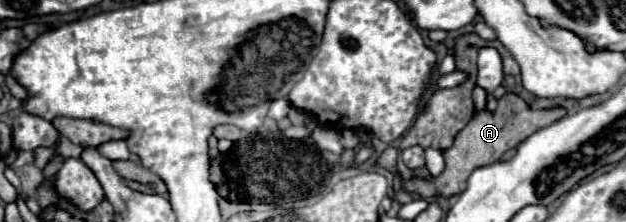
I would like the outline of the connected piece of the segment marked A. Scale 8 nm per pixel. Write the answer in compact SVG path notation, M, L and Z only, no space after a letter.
M505 93L499 99L497 111L489 113L489 111L477 111L473 115L473 119L467 123L467 127L455 137L455 143L451 149L445 149L445 171L431 181L425 179L411 179L407 183L407 191L415 191L421 197L433 197L433 195L443 195L443 197L451 197L455 193L461 193L465 189L465 183L469 179L469 175L477 169L477 167L485 167L489 163L499 161L499 157L517 147L521 141L525 141L529 135L533 135L533 131L539 131L541 127L547 127L549 123L555 123L557 119L561 119L565 115L565 109L545 109L545 111L531 111L527 107L527 103L517 97L515 93Z

